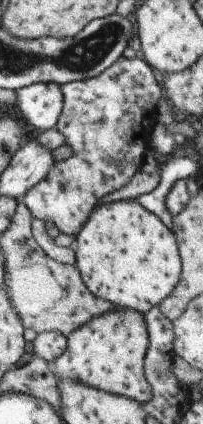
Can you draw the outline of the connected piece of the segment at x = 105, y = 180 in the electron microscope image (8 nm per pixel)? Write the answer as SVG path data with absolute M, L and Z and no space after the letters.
M120 56L98 76L60 85L63 105L54 128L66 138L64 144L70 146L72 155L54 163L50 172L21 196L20 202L29 210L32 218L52 222L59 233L76 235L96 202L102 196L122 188L132 174L139 170L146 147L149 146L156 106L161 95L152 72L153 69L144 59Z

